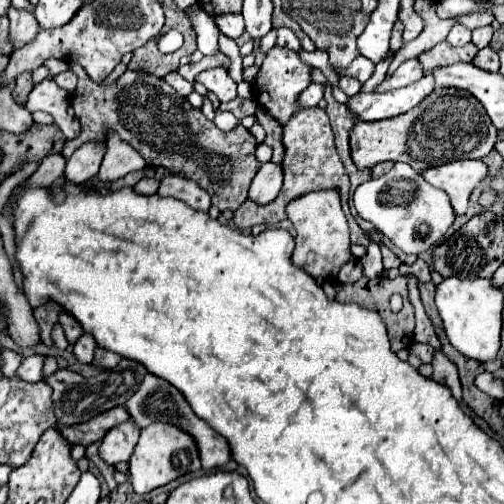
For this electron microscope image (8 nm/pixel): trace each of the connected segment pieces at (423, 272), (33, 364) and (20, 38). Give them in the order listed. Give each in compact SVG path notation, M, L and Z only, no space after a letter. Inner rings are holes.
M417 259L413 265L406 265L402 263L398 269L400 275L415 275L415 277L417 277L421 283L427 283L427 281L431 280L431 270L423 259Z
M43 355L25 357L17 369L17 377L27 383L37 383L43 379Z
M9 7L7 17L11 21L11 39L13 39L13 49L19 49L27 45L35 35L39 33L39 23L33 13L29 11L19 11L15 7Z

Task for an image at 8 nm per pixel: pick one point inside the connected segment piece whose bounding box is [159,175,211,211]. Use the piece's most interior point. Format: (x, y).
(185, 190)

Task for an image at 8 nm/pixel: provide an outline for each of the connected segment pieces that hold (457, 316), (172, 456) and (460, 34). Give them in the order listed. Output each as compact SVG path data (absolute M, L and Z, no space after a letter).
M457 277L443 279L437 285L435 305L445 325L445 333L449 343L465 357L487 363L495 361L499 351L499 333L501 333L501 309L503 309L503 293L491 285L491 279L475 279L461 281Z
M153 423L151 427L145 427L129 459L129 479L135 493L139 495L149 493L151 489L157 489L161 485L167 485L169 481L197 469L201 469L201 461L195 441L191 439L191 435L179 431L179 427L171 427L169 423Z
M455 25L449 35L447 35L447 41L453 45L453 47L461 47L461 45L467 45L471 41L471 31L463 25Z

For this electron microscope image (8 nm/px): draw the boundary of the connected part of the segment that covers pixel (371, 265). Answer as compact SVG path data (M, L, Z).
M371 243L367 247L367 255L361 259L363 265L363 275L369 279L381 277L383 275L383 263L381 263L381 251L377 247L377 243Z

